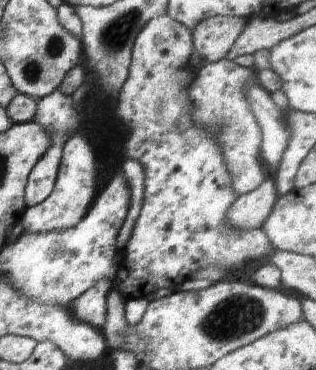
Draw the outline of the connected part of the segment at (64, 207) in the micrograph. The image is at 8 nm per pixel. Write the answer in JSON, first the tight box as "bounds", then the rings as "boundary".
{"bounds":[22,133,99,232],"boundary":[[[75,133],[62,148],[62,160],[52,194],[40,204],[27,207],[22,215],[23,230],[26,232],[50,232],[54,230],[66,230],[76,226],[88,212],[94,200],[96,178],[99,174],[96,169],[93,144],[86,136]]]}

